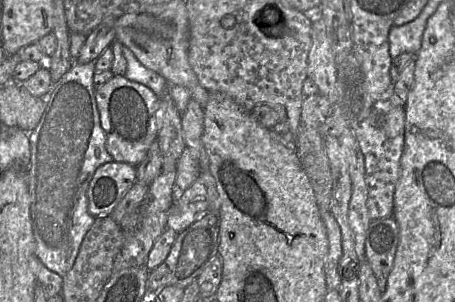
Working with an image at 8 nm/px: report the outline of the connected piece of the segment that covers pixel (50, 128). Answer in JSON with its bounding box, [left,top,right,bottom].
[27,61,114,277]

